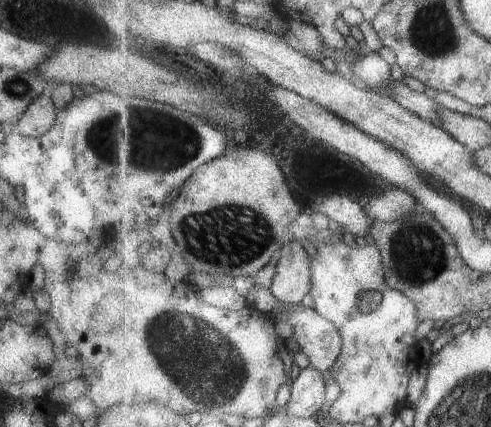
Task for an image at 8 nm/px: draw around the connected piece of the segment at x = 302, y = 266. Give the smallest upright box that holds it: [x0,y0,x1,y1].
[272,241,314,304]

